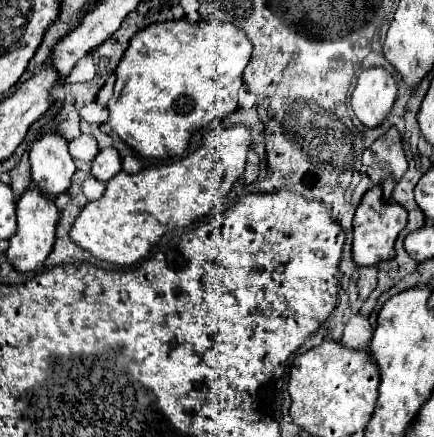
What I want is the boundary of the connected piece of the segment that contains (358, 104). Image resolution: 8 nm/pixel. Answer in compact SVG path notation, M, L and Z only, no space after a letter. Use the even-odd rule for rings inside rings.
M368 68L360 72L350 106L366 128L376 128L390 114L396 100L396 80L384 68Z

